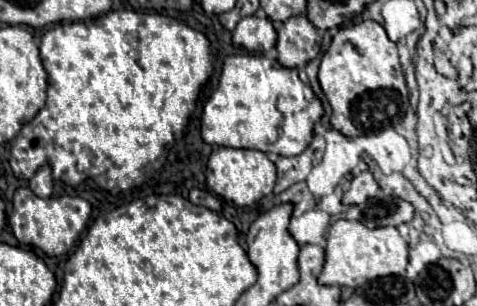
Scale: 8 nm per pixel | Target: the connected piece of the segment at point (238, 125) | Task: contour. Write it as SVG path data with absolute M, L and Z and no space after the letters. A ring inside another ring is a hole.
M229 56L223 62L217 90L203 106L201 138L207 144L227 148L253 148L279 156L297 156L313 138L315 102L319 120L323 114L321 100L315 100L313 90L299 80L297 70L283 70L277 60L265 56Z

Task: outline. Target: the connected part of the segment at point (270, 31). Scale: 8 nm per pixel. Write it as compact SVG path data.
M247 16L237 24L233 32L233 42L247 48L249 52L267 54L277 42L277 32L267 18Z

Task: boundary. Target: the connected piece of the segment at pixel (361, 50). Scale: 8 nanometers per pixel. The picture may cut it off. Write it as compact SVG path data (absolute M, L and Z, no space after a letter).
M361 20L357 24L339 28L339 32L331 40L329 50L321 58L319 84L333 110L331 120L329 120L331 128L341 132L343 136L353 138L353 136L375 134L379 130L393 128L409 108L409 90L407 90L405 76L403 76L403 70L399 64L397 46L387 38L385 28L373 20Z

